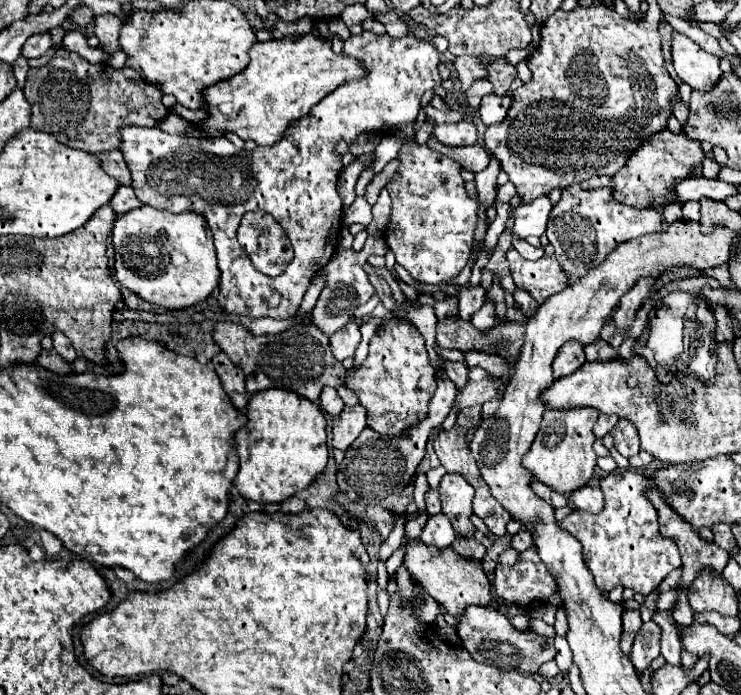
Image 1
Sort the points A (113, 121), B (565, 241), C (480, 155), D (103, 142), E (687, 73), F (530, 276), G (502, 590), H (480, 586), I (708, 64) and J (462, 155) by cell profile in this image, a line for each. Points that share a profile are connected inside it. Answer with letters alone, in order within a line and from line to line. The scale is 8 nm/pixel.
A D
B
C J
E I
F
G
H

